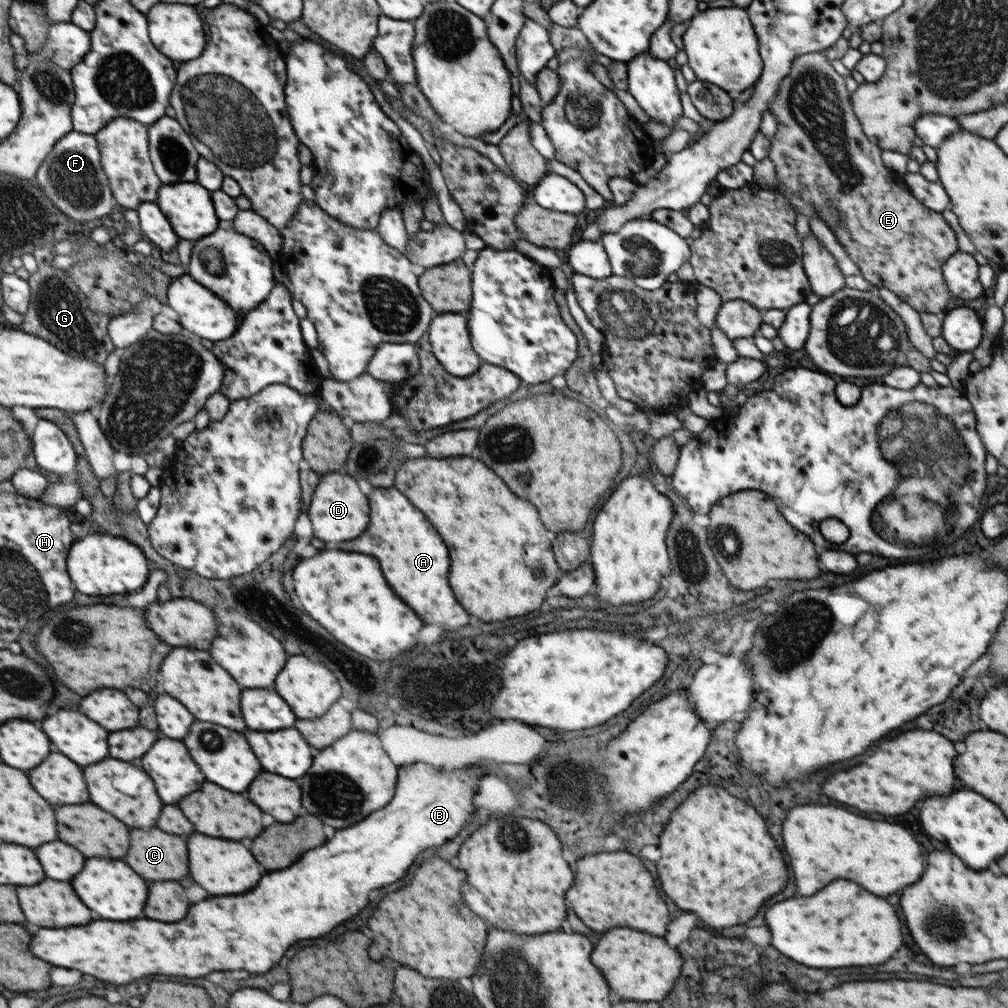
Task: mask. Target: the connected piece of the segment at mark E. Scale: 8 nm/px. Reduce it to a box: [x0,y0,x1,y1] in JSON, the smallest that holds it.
[767,52,958,315]

